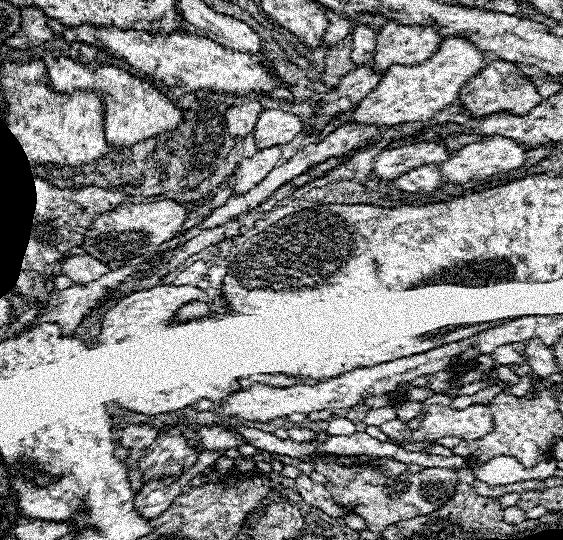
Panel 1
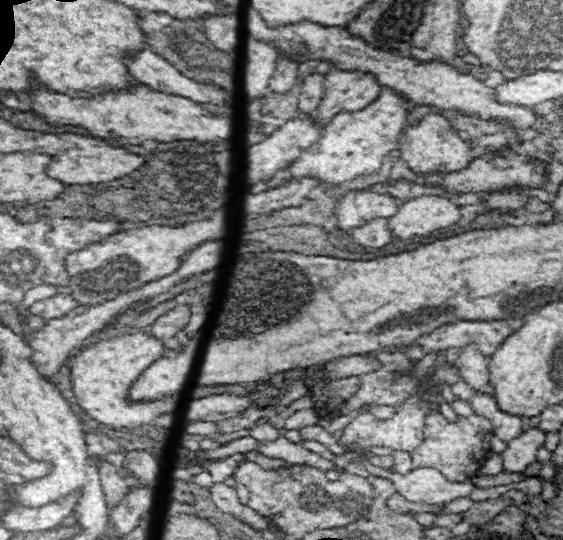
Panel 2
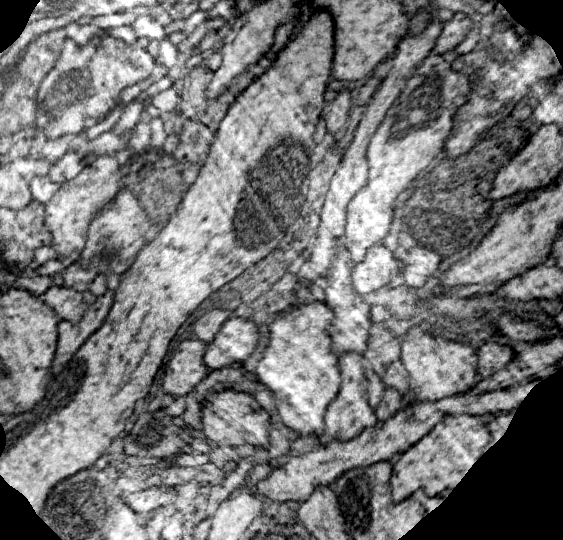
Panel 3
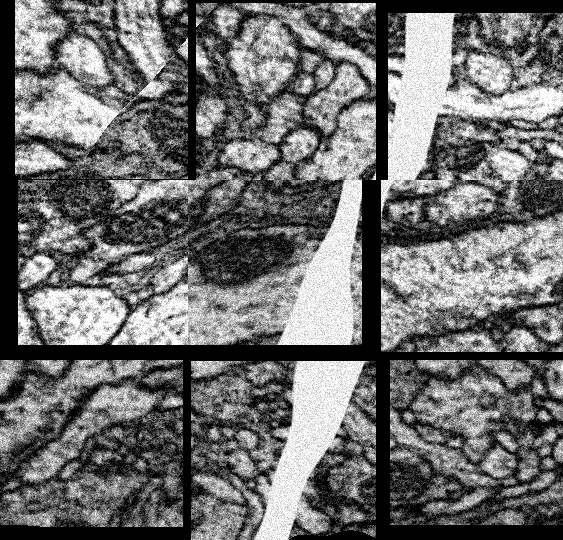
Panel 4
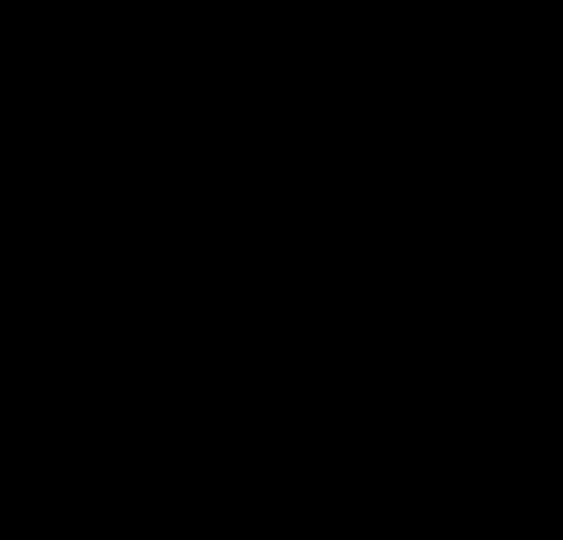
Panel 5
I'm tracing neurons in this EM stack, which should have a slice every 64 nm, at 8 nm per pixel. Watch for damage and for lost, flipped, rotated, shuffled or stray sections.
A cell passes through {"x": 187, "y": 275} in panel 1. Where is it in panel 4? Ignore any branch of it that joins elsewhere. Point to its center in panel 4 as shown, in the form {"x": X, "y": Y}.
{"x": 170, "y": 276}

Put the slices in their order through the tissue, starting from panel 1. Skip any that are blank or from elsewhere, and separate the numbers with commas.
1, 2, 3, 4

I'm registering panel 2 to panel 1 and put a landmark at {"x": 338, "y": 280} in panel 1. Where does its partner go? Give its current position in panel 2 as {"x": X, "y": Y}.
{"x": 295, "y": 327}

